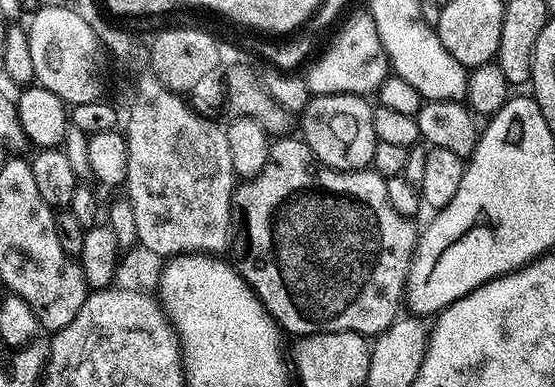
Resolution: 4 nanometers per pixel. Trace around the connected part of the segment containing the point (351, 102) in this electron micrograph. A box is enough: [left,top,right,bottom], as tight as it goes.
[298,93,377,171]

